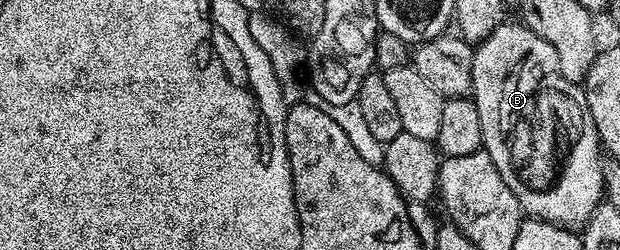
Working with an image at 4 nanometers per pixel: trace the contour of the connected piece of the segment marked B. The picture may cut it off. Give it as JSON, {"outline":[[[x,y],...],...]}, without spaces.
{"outline":[[[510,22],[498,24],[493,30],[493,34],[489,34],[489,38],[485,38],[477,45],[474,49],[474,54],[473,86],[471,90],[475,105],[477,106],[477,115],[481,117],[482,151],[487,152],[489,158],[493,158],[493,166],[497,166],[501,178],[505,178],[505,186],[509,186],[509,190],[513,190],[520,209],[528,217],[544,220],[550,224],[560,224],[563,228],[570,228],[572,230],[582,229],[583,225],[587,223],[587,219],[595,213],[604,199],[603,179],[601,178],[601,166],[603,165],[601,145],[599,135],[595,129],[595,123],[587,109],[587,98],[584,89],[580,85],[569,82],[563,77],[561,70],[557,66],[557,50],[553,50],[553,46],[549,46],[549,42],[545,42],[545,38],[533,34],[533,30],[529,30],[527,25],[522,22],[516,22],[516,24],[510,24]]]}

